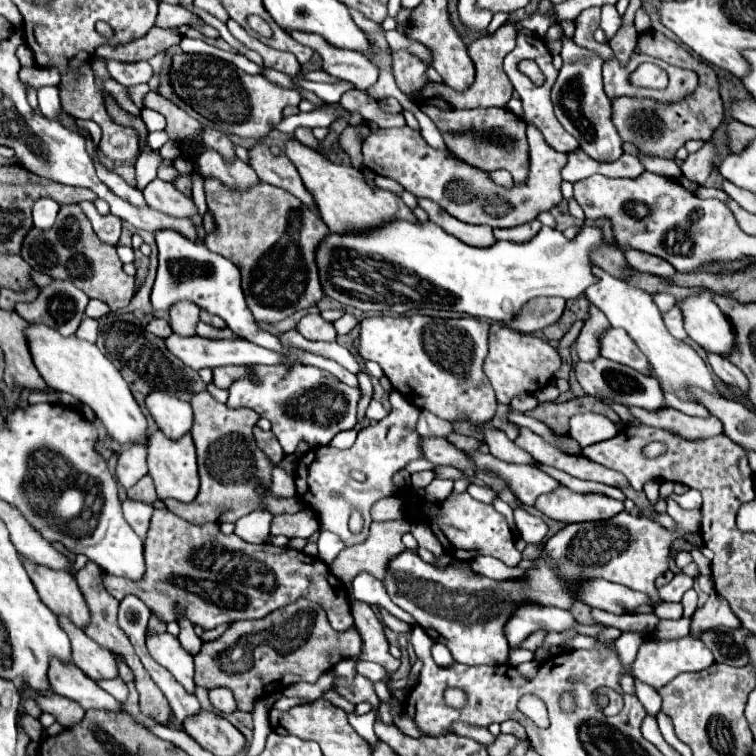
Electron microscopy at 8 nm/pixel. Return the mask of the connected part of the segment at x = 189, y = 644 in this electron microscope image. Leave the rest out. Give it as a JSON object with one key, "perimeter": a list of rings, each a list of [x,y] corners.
{"perimeter":[[[178,616],[176,622],[180,624],[180,636],[178,636],[178,640],[182,642],[182,646],[184,646],[190,654],[198,654],[198,650],[200,650],[200,646],[202,646],[202,640],[196,636],[194,626],[188,622],[188,618],[180,618],[180,616]]]}

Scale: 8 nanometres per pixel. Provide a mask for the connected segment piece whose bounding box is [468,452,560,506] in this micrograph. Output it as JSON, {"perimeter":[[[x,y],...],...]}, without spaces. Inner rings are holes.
{"perimeter":[[[468,452],[468,454],[476,460],[476,464],[486,466],[494,470],[496,474],[500,474],[504,480],[508,480],[512,486],[512,492],[526,506],[534,506],[540,494],[548,494],[560,486],[558,480],[554,480],[542,470],[536,470],[534,466],[518,466],[518,464],[500,462],[498,458],[492,458],[492,454],[480,454],[480,452]]]}

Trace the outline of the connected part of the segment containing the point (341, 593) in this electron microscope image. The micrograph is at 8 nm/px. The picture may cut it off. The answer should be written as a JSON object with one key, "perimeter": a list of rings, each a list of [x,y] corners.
{"perimeter":[[[154,510],[148,538],[144,544],[144,558],[146,558],[146,574],[140,582],[106,574],[104,586],[116,600],[122,600],[126,594],[140,596],[148,604],[148,608],[166,622],[174,620],[174,604],[180,604],[184,608],[184,614],[190,618],[192,624],[200,624],[204,630],[208,630],[226,622],[262,618],[272,610],[278,610],[296,602],[298,598],[310,598],[312,602],[324,608],[334,630],[346,630],[354,624],[348,592],[344,584],[332,576],[332,586],[330,586],[328,566],[320,558],[312,558],[290,546],[272,546],[270,542],[260,546],[248,544],[236,534],[224,536],[218,530],[218,524],[208,522],[208,524],[196,526],[178,518],[170,510]]]}

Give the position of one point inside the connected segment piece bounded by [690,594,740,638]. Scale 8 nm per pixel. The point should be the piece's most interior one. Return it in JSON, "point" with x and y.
{"point":[716,612]}

